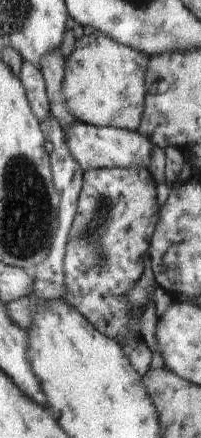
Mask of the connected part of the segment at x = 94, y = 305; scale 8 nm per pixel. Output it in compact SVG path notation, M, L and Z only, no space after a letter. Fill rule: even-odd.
M97 168L87 170L83 174L83 186L79 194L77 214L69 230L67 238L67 254L65 254L65 298L64 302L73 306L81 316L87 318L94 328L103 332L108 338L117 340L129 358L131 366L137 374L145 376L150 370L153 359L145 342L131 340L127 322L129 322L129 304L127 304L127 292L133 288L133 284L142 279L145 264L144 257L149 254L151 238L155 234L155 226L159 220L161 205L157 200L156 180L146 168Z

